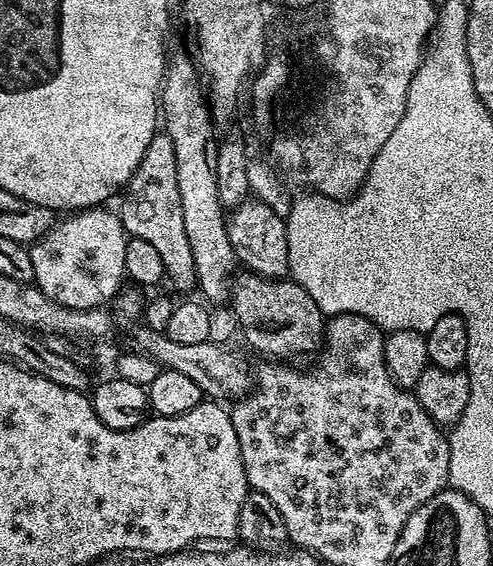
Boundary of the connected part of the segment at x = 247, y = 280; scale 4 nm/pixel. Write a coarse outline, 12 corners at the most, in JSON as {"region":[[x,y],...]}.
{"region":[[237,276],[230,306],[258,352],[323,346],[326,314],[292,279]]}

